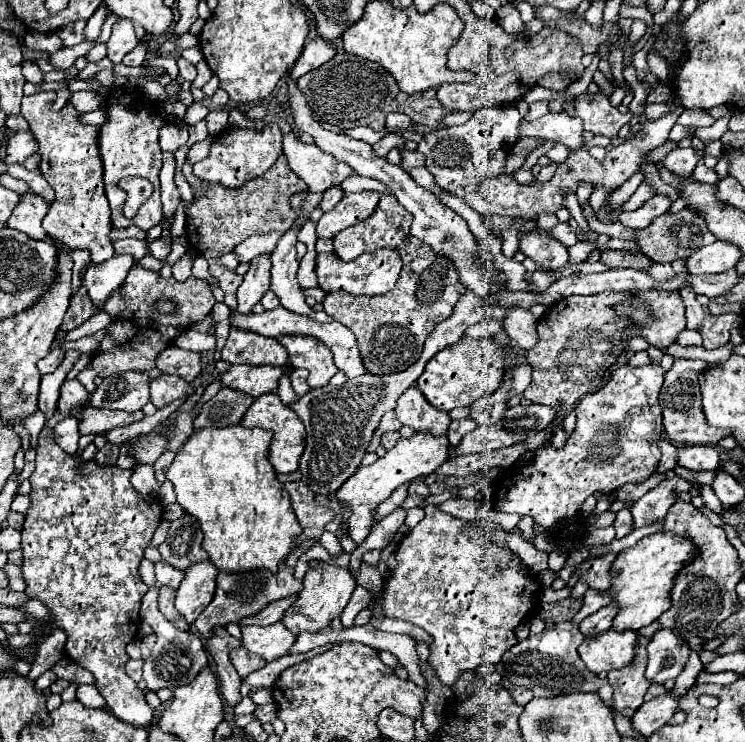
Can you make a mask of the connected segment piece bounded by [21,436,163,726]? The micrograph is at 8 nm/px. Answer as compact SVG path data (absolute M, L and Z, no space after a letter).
M39 436L37 468L35 468L35 472L33 472L31 478L29 478L29 482L31 482L31 486L33 486L33 490L31 490L31 494L29 494L29 496L31 496L31 508L29 508L27 516L25 516L25 524L23 524L23 530L21 530L21 534L23 534L23 544L21 544L21 550L23 550L23 566L21 566L21 570L23 570L25 582L27 582L25 594L31 596L31 598L41 600L41 602L51 610L51 614L53 614L53 616L49 618L51 628L63 628L63 630L67 632L67 644L65 644L67 656L69 656L73 662L77 662L79 666L83 666L83 668L87 668L89 672L95 674L95 678L97 678L95 686L97 686L97 690L101 692L101 696L105 698L107 708L113 712L113 716L117 716L119 720L123 720L123 722L127 722L127 724L133 724L133 726L147 726L147 724L151 724L151 720L153 720L153 710L147 706L143 690L139 690L137 684L135 684L135 682L127 676L127 672L125 672L125 664L127 664L127 660L129 660L129 656L127 656L127 652L125 652L125 646L135 638L135 634L137 634L137 630L139 630L139 624L141 624L139 608L141 608L141 598L143 598L145 592L147 592L147 584L143 584L143 580L141 580L141 576L139 576L139 564L141 564L141 560L145 558L145 548L149 546L149 540L151 540L155 528L157 528L159 522L161 522L161 512L163 512L163 510L161 510L161 506L159 506L157 502L147 502L147 498L145 498L143 494L139 494L139 492L131 486L129 478L131 478L131 472L133 472L133 470L121 470L119 466L105 466L105 468L101 468L101 466L97 466L97 464L91 460L91 462L85 462L83 470L79 472L79 470L77 470L77 458L75 458L75 456L67 456L67 458L69 458L71 462L63 462L63 450L55 444L53 436Z

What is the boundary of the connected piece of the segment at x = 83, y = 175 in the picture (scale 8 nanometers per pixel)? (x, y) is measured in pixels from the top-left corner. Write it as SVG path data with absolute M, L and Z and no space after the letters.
M39 92L23 96L21 104L21 114L39 142L39 170L55 190L55 200L43 218L43 228L49 240L65 244L69 250L89 250L92 261L98 264L113 256L113 244L109 240L113 228L111 210L103 190L103 162L97 146L99 126L83 124L81 114L69 102L59 112L51 110L55 98L55 92Z

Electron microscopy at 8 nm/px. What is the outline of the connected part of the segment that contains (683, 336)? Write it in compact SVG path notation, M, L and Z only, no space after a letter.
M683 330L677 338L675 338L677 344L683 344L683 346L701 346L701 334L697 334L697 330Z

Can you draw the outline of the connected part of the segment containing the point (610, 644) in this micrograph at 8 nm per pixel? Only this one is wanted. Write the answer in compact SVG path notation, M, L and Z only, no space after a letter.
M611 628L599 636L585 638L579 646L579 656L591 672L599 674L627 666L635 656L635 646L637 636L633 630L617 632Z

